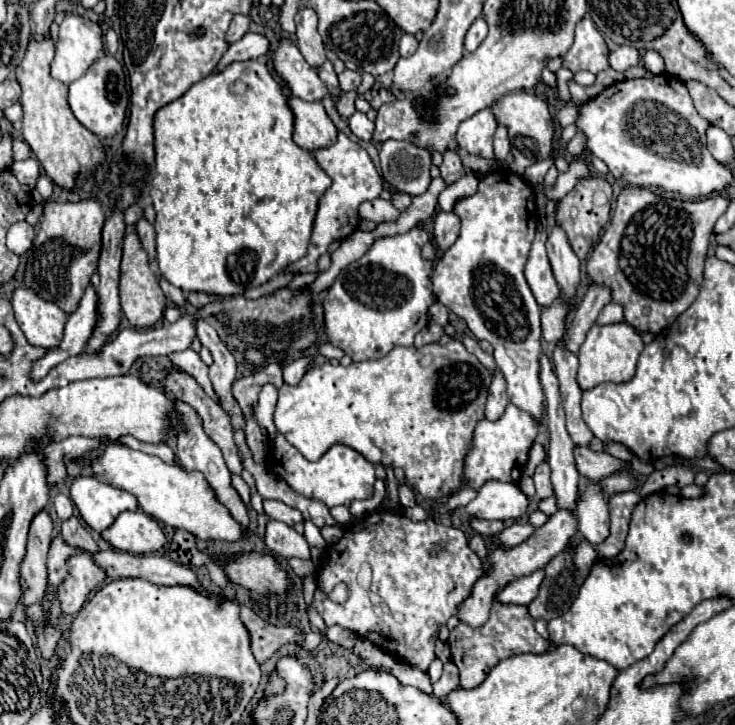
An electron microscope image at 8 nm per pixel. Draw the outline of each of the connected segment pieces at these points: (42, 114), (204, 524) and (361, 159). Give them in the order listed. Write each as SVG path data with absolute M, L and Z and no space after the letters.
M32 33L26 55L16 67L16 79L22 87L22 135L30 145L34 157L44 167L46 175L60 187L72 189L76 185L76 175L90 171L104 163L104 149L100 139L88 131L74 113L68 109L68 87L50 75L50 61L54 57L54 41L46 35L42 41Z
M108 443L90 467L94 477L112 487L132 493L146 515L160 519L174 529L184 529L204 541L220 539L236 543L244 539L240 525L236 525L236 521L228 517L228 509L224 509L220 501L216 501L216 495L212 493L212 489L208 489L208 483L204 481L204 477L200 477L200 473L186 473L178 465L168 465L156 455L134 451L120 443Z
M338 133L338 139L332 145L318 149L314 153L314 157L320 163L320 167L332 177L332 185L320 197L318 215L316 215L316 221L314 221L314 231L312 231L312 239L310 239L310 245L308 245L308 255L288 267L292 271L300 271L300 273L318 271L318 265L316 265L318 257L322 253L326 253L328 247L334 241L342 241L350 233L356 231L356 229L342 229L344 227L342 223L358 223L360 221L360 217L358 217L360 203L376 199L382 193L382 177L378 175L370 155L356 141L348 139L344 133Z

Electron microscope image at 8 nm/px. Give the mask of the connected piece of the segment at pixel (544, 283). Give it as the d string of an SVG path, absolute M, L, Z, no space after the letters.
M542 221L538 225L538 233L536 233L536 239L534 239L534 245L532 245L532 253L530 253L530 259L528 259L528 265L526 265L526 281L536 297L536 303L544 309L544 307L550 307L554 299L560 297L560 287L552 275L552 267L550 267L550 261L546 257L546 235L548 235L548 229L546 229L546 223Z

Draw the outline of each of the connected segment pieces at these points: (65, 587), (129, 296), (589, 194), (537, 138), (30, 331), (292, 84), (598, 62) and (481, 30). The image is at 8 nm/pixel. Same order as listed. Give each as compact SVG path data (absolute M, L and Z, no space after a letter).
M80 551L66 561L68 575L60 585L52 587L60 601L64 615L74 615L80 611L90 591L94 591L100 583L106 581L106 571L96 565L88 551Z
M132 231L124 237L124 255L122 255L122 273L120 273L120 301L122 311L134 327L154 327L156 321L164 317L166 297L158 285L158 279L150 267L148 253L144 251L140 237Z
M584 177L584 179L578 179L576 187L558 203L556 221L560 221L560 225L564 225L568 241L580 261L586 259L592 245L596 245L596 241L600 237L600 229L610 221L610 201L612 201L612 187L606 179Z
M508 93L502 95L492 107L490 111L494 113L498 125L508 129L508 137L512 143L512 155L514 161L510 163L510 171L516 175L524 175L524 169L536 161L542 161L546 157L550 157L552 153L552 139L554 139L554 125L552 125L552 117L548 111L546 101L536 95L536 93Z
M28 287L14 289L10 303L14 307L16 321L32 345L54 349L60 343L60 337L64 335L66 313L56 303L42 299Z
M282 37L270 57L276 75L288 85L294 97L304 101L320 101L328 95L328 89L320 81L318 71L304 61L298 45L290 37Z
M584 17L576 25L576 39L572 47L562 55L562 67L572 73L590 71L600 73L608 69L608 45L590 17Z
M484 17L476 19L476 21L472 23L472 27L468 29L468 33L466 33L466 39L464 39L464 49L466 49L466 51L474 51L474 49L476 49L476 47L484 41L486 33L488 33L488 25L486 25Z

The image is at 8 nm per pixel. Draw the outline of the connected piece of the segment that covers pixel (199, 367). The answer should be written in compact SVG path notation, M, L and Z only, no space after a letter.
M186 349L180 353L172 353L170 359L176 367L180 367L188 375L192 375L204 387L204 391L212 397L212 383L208 381L208 365L204 365L204 361L200 359L200 355L196 351Z

